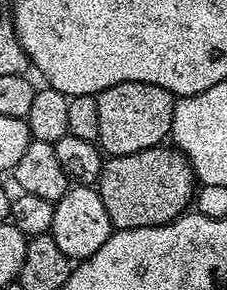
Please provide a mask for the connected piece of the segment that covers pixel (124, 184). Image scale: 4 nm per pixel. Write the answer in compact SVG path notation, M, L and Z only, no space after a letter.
M160 146L104 159L97 191L116 229L152 228L169 224L188 211L197 192L197 181L190 160L178 148Z

